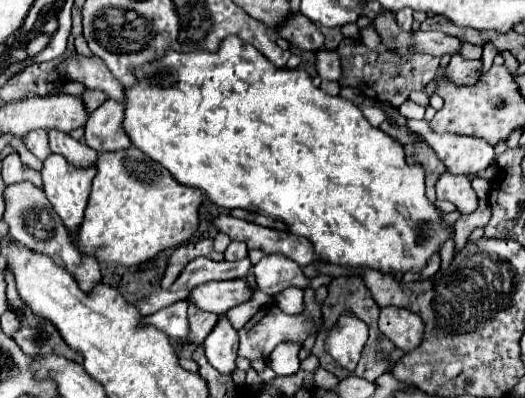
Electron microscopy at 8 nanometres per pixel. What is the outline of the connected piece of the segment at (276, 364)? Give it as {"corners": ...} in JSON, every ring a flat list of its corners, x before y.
{"corners":[[281,343,275,347,273,355,269,355,267,363,269,367,277,373,277,375,291,375,299,369,299,353,301,347,297,347,297,343]]}

